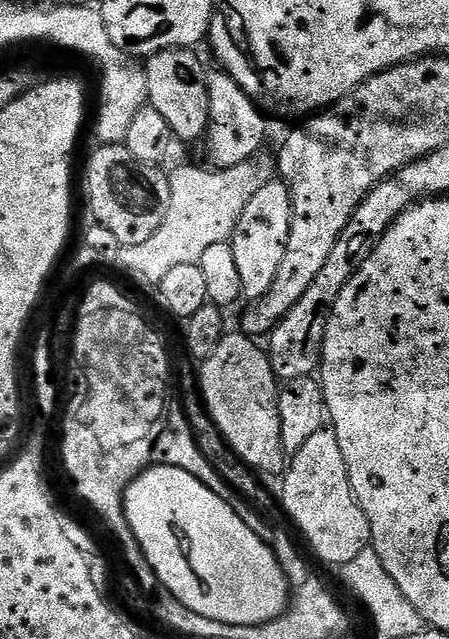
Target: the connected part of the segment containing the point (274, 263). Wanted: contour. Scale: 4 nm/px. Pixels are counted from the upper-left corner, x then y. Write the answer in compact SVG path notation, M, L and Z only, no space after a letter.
M279 178L269 181L246 204L241 219L233 231L231 245L238 274L242 276L242 296L245 300L261 299L274 285L282 257L286 257L286 241L290 241L290 217L292 216L292 194Z

